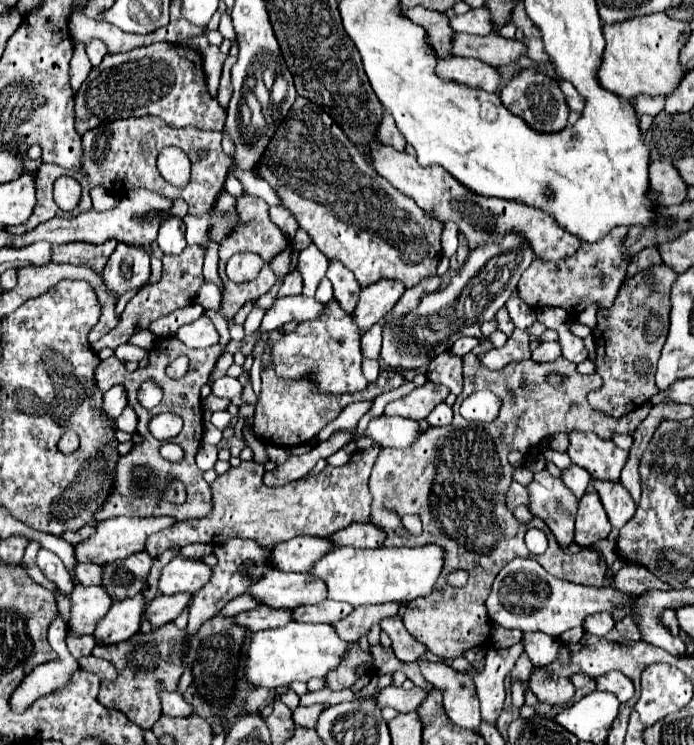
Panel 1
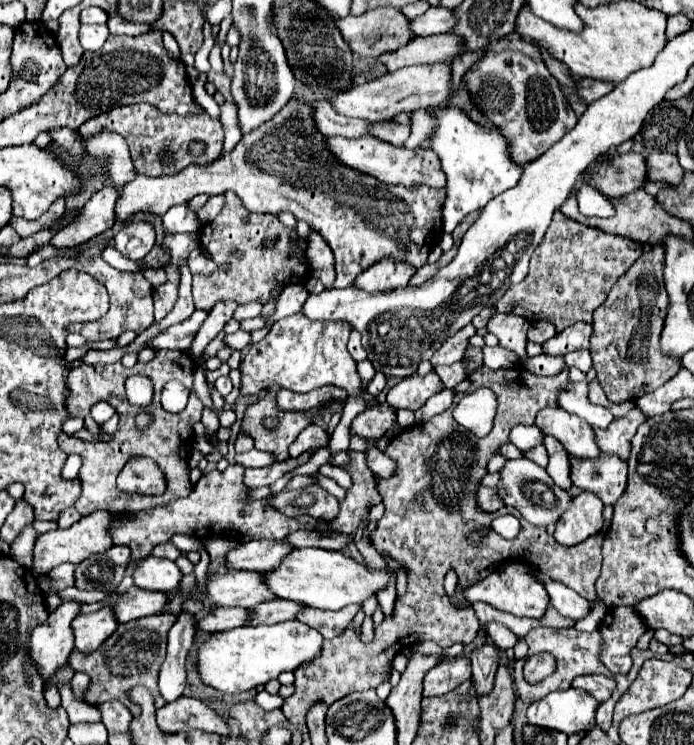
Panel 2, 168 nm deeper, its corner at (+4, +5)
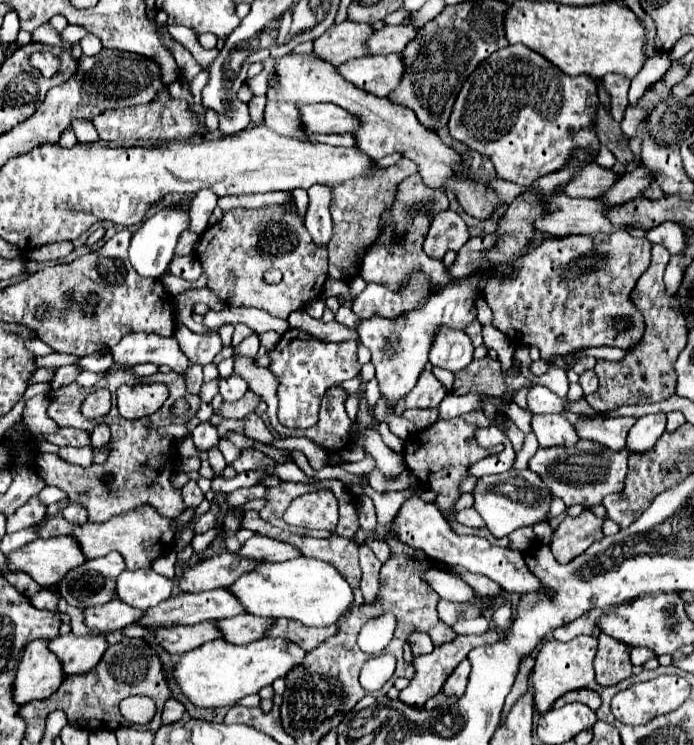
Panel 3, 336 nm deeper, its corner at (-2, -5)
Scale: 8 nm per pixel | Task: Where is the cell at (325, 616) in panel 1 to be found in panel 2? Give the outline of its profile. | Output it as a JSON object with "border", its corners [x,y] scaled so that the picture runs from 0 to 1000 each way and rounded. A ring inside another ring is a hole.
{"border":[[[386,805],[372,811],[372,816],[363,816],[360,821],[366,821],[366,832],[360,832],[357,840],[372,840],[372,838],[401,838],[401,835],[412,835],[412,832],[424,832],[424,827],[429,824],[429,819],[438,816],[435,811],[424,811],[418,805]]]}

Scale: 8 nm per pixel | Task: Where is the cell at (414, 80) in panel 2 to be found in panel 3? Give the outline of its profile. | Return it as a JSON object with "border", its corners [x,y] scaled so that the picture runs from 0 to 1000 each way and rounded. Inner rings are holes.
{"border":[[[450,140],[450,142],[432,142],[432,153],[438,161],[438,169],[455,180],[496,180],[496,177],[513,177],[522,164],[513,153],[504,148],[487,142],[487,140]]]}

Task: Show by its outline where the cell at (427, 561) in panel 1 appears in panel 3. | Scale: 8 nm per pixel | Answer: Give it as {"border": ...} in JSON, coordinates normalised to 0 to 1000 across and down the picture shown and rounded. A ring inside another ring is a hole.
{"border":[[[441,746],[415,752],[415,754],[401,754],[401,757],[375,757],[369,765],[352,770],[352,776],[337,781],[331,787],[331,792],[340,797],[340,803],[346,803],[346,808],[352,808],[357,824],[389,827],[389,830],[421,830],[441,840],[484,838],[510,813],[510,797],[507,797],[504,784],[499,781],[499,776],[478,757],[470,757],[455,749],[441,749]]]}

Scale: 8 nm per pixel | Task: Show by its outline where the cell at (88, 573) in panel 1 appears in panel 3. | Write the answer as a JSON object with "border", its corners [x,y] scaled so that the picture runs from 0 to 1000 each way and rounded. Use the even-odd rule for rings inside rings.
{"border":[[[61,789],[43,803],[43,808],[52,816],[63,816],[63,819],[75,819],[75,821],[84,816],[84,805],[86,805],[86,795],[78,789]]]}

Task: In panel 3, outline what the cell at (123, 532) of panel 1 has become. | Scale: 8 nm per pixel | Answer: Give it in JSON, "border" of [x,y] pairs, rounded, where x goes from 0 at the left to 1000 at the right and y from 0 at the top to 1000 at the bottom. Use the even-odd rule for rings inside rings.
{"border":[[[104,719],[84,722],[55,722],[23,741],[12,744],[14,765],[35,765],[61,789],[81,787],[95,768],[112,762],[124,754],[124,746]]]}

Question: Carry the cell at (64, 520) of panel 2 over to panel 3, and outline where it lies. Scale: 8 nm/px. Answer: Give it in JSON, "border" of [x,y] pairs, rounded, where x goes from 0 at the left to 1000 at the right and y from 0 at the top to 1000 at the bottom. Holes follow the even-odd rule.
{"border":[[[104,674],[92,682],[89,693],[92,693],[101,703],[121,703],[121,701],[124,701],[121,682],[118,682],[118,679],[110,679],[110,677],[104,677]]]}

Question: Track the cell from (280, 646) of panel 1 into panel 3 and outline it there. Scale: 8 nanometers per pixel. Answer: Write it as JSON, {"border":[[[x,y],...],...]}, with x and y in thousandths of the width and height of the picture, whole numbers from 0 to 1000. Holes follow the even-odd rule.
{"border":[[[375,856],[369,862],[340,867],[326,859],[300,862],[282,872],[274,872],[259,881],[254,891],[254,915],[262,923],[262,932],[277,940],[285,950],[314,950],[314,948],[337,948],[357,932],[372,932],[380,921],[389,921],[401,910],[412,910],[412,905],[432,894],[441,883],[441,872],[435,872],[427,862],[412,856]]]}

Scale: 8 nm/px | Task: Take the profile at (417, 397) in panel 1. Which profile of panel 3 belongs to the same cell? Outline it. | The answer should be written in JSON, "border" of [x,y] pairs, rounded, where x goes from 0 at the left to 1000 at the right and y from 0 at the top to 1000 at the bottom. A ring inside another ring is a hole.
{"border":[[[608,499],[602,515],[585,529],[585,548],[628,548],[646,523],[622,499]]]}

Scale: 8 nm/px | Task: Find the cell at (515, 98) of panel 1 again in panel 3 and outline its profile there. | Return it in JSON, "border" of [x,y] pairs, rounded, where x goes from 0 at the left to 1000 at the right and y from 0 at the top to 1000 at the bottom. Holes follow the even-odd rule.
{"border":[[[738,59],[700,78],[669,110],[651,145],[646,164],[648,180],[669,196],[700,207],[723,242],[761,250],[772,239],[810,226],[830,196],[844,196],[850,204],[862,201],[862,185],[850,174],[850,161],[862,140],[856,107],[847,102],[818,102],[795,89],[784,75],[755,59]]]}

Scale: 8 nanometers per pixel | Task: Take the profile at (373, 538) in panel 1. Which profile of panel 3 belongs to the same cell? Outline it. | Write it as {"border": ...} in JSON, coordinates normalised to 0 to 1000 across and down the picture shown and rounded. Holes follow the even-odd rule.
{"border":[[[366,719],[354,725],[343,744],[375,752],[375,754],[409,754],[409,752],[435,746],[435,741],[427,733],[398,722],[386,722],[386,719]]]}

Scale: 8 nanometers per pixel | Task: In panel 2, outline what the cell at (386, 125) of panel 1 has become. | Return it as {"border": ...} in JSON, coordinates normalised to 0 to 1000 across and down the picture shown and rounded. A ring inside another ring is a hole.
{"border":[[[470,134],[447,137],[447,145],[450,145],[450,150],[452,150],[452,169],[455,169],[458,177],[464,177],[467,183],[490,180],[490,183],[510,185],[510,183],[524,183],[524,180],[530,177],[533,164],[484,153]]]}

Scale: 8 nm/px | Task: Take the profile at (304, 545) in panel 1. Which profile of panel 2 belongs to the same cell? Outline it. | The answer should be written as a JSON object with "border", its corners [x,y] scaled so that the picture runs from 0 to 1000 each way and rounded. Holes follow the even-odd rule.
{"border":[[[406,725],[346,728],[343,736],[334,736],[326,744],[326,760],[334,765],[392,768],[418,738],[421,733]]]}

